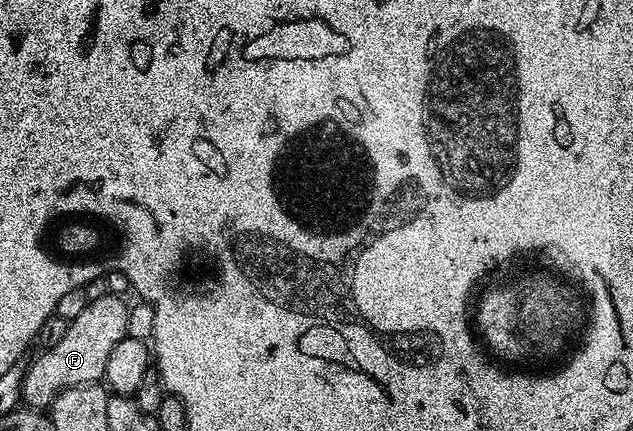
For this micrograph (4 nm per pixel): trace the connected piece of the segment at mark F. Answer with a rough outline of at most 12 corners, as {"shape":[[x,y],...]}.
{"shape":[[93,296],[27,366],[22,401],[44,411],[104,377],[128,305]]}

